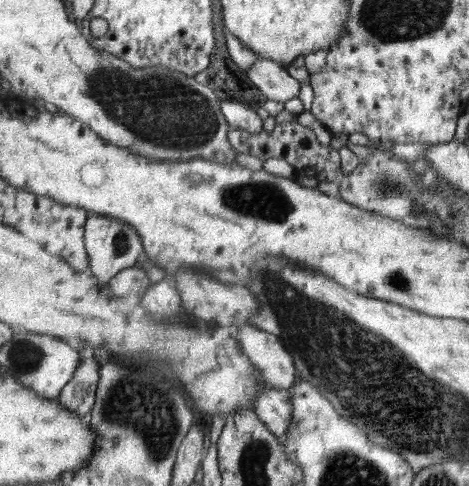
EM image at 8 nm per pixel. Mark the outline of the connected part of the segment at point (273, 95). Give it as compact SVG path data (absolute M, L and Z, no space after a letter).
M258 57L247 70L251 82L261 91L262 100L285 103L299 96L300 83L287 72L286 67L281 62Z

